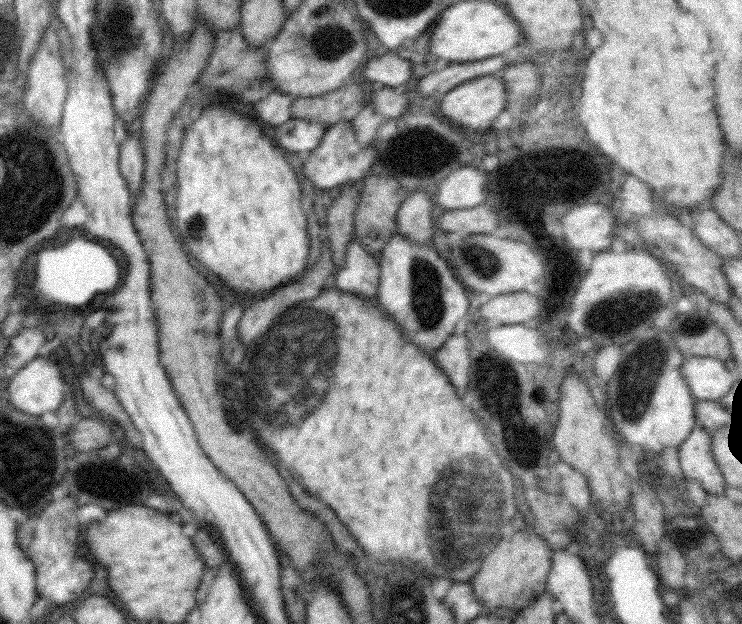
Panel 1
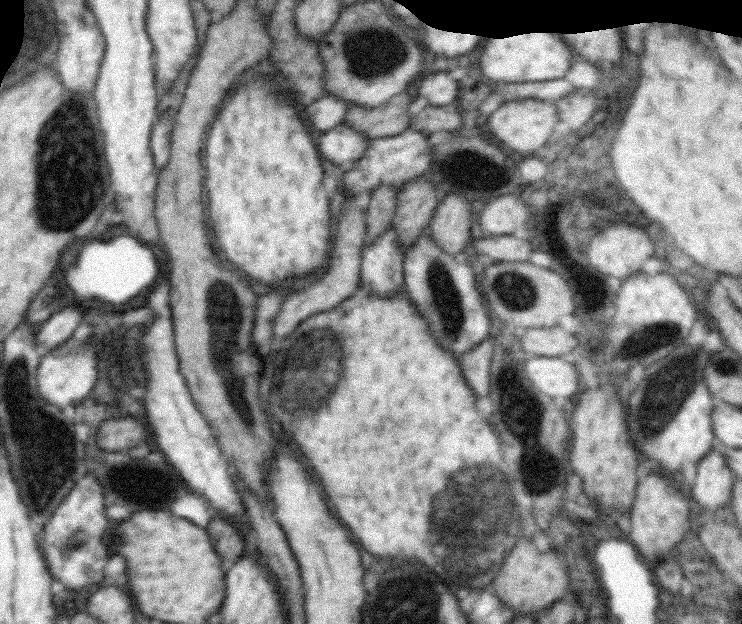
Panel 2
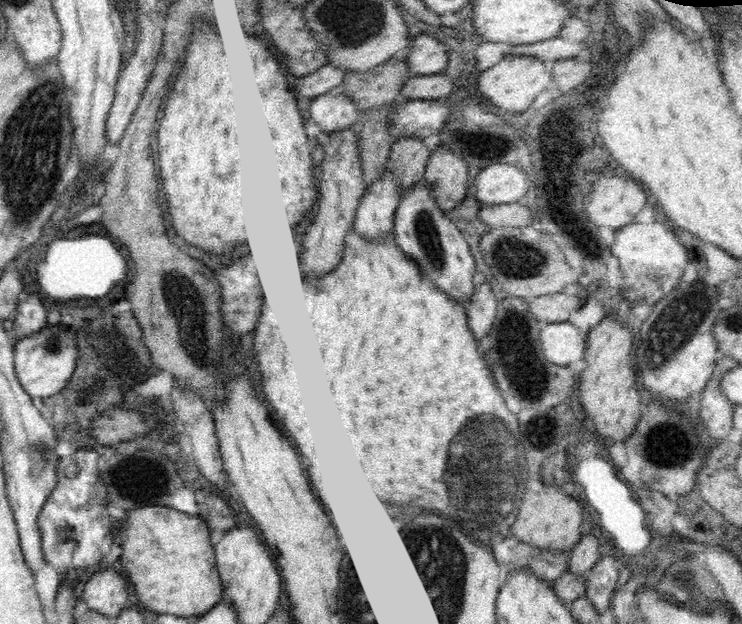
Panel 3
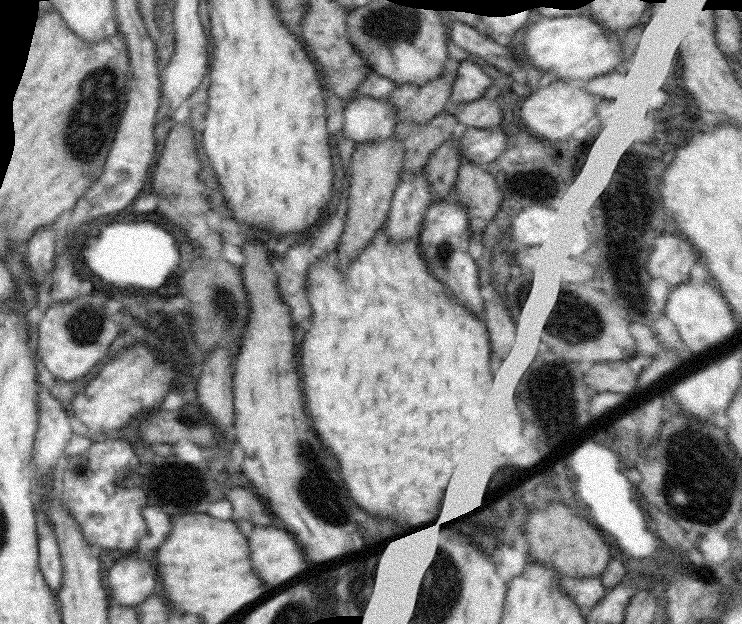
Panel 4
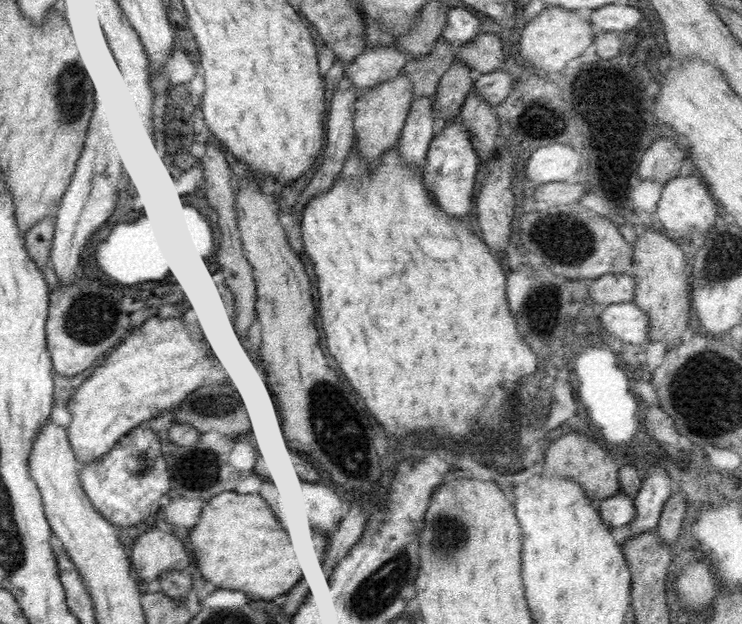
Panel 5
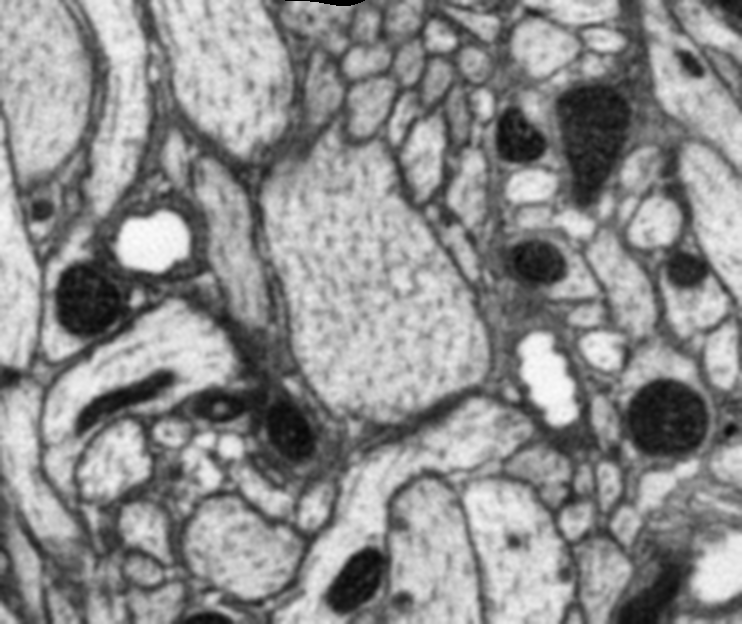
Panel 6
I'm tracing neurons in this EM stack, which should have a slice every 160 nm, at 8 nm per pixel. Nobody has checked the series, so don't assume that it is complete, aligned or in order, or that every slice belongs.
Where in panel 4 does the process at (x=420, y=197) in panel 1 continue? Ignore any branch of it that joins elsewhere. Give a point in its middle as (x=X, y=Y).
(x=476, y=191)

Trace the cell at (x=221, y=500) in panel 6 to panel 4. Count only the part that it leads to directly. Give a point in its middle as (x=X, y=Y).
(x=205, y=565)

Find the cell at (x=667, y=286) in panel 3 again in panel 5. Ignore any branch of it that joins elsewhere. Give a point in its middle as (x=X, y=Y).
(x=686, y=206)

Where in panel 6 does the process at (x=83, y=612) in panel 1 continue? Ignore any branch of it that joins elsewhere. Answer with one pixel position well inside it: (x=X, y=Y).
(x=142, y=526)

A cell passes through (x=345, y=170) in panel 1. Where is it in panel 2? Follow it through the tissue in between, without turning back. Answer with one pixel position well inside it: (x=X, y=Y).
(x=388, y=162)

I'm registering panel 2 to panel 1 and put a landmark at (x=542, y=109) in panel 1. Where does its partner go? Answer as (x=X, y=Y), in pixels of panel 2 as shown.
(x=575, y=141)

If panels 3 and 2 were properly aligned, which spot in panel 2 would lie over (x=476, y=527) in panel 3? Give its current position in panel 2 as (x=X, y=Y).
(x=458, y=559)

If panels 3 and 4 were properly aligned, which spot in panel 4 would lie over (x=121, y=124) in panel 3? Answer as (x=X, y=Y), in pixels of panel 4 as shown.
(x=167, y=122)

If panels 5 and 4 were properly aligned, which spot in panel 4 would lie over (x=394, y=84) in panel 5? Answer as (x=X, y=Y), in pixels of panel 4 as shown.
(x=404, y=124)

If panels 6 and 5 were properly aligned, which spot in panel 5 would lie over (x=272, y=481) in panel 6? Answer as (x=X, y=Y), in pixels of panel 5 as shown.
(x=317, y=468)

